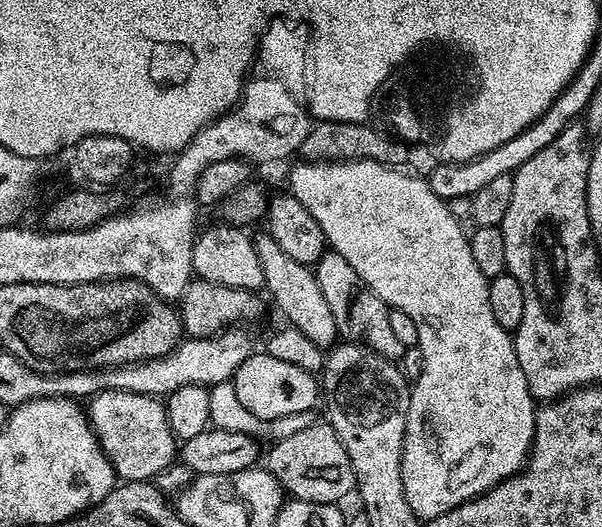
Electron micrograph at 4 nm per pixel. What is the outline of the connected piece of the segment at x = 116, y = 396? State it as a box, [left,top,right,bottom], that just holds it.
[89,391,177,483]

